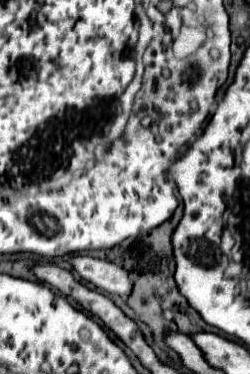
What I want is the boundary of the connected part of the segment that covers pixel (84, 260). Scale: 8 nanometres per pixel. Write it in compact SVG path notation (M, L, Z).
M75 255L71 259L71 265L79 273L81 279L93 283L97 289L105 293L115 293L121 297L127 297L131 293L131 281L127 271L115 263Z

